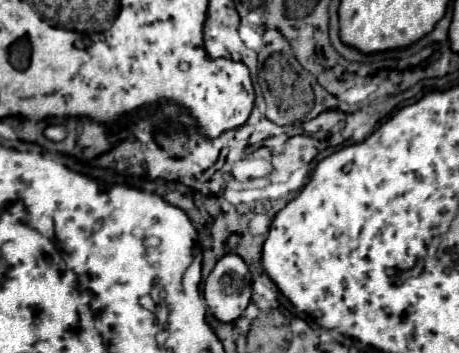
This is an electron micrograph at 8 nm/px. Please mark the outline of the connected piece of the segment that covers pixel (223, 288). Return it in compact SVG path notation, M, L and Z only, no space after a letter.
M226 254L204 282L204 300L216 320L228 324L242 316L252 296L252 276L238 254Z

